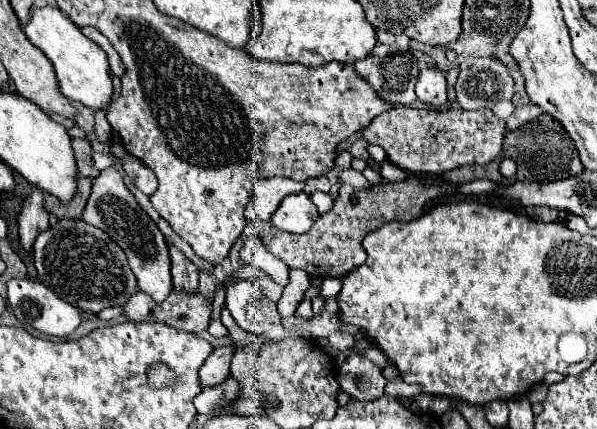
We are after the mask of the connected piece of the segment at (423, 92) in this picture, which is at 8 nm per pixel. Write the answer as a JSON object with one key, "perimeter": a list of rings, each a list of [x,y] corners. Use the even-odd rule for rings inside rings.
{"perimeter":[[[425,67],[417,79],[417,97],[431,107],[441,107],[447,101],[447,81],[439,67]]]}

